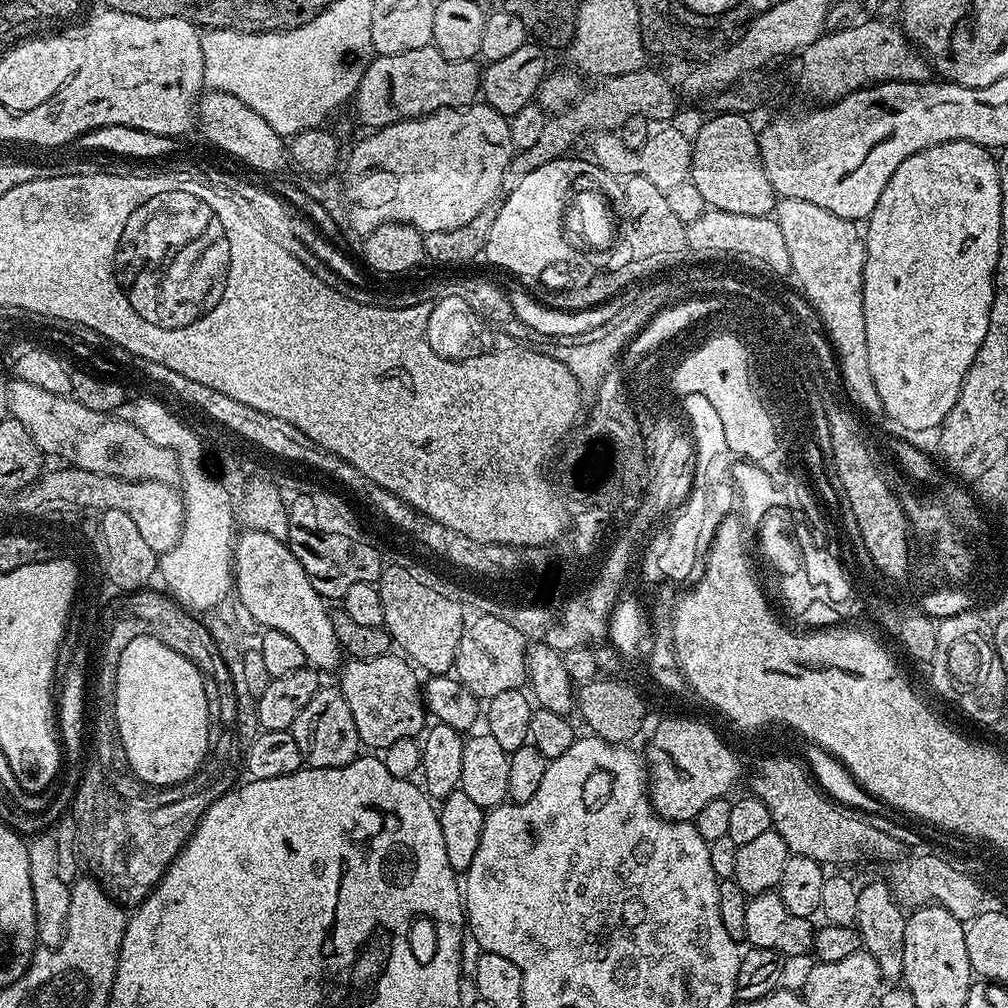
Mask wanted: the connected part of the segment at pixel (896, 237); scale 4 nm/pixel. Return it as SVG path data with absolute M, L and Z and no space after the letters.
M959 140L958 142L942 142L938 146L930 146L926 150L922 150L918 154L914 154L910 158L906 158L906 162L902 162L902 166L898 166L898 170L894 170L894 174L890 177L890 182L886 182L886 190L882 190L882 198L878 198L878 206L874 206L872 215L866 221L866 235L864 237L864 275L862 287L862 311L864 321L866 322L866 346L870 354L870 374L874 374L874 386L878 386L878 398L882 398L882 406L884 407L883 415L889 416L896 424L901 424L904 428L909 428L912 432L928 432L939 429L940 423L946 418L946 414L950 414L950 406L954 406L954 402L958 402L958 394L962 390L962 382L966 378L966 374L970 370L970 366L974 362L974 358L978 354L978 350L982 346L982 342L986 338L986 330L990 322L990 310L992 309L992 294L996 282L996 263L998 262L998 254L1000 253L1000 223L1002 222L1002 194L1000 193L1000 166L997 157L991 151L982 146L978 146L974 142L966 142Z

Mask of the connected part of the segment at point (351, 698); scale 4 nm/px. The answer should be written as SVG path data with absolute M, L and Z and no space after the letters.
M400 654L369 660L349 659L339 669L338 687L346 698L346 706L350 706L354 726L358 726L358 738L365 749L385 750L398 739L416 738L425 731L426 705L422 695L422 680L416 675L417 669Z

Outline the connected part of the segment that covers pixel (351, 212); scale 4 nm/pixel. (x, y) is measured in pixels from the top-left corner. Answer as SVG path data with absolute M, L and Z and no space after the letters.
M473 102L463 108L440 108L437 112L431 112L425 116L415 116L413 120L399 120L397 124L388 124L385 128L378 128L367 133L365 140L360 140L352 148L348 156L348 165L344 168L344 200L348 203L348 224L359 234L372 232L383 224L409 224L419 232L445 232L454 230L458 226L466 226L466 222L478 218L478 214L489 211L493 207L492 199L501 195L504 186L506 166L510 166L514 155L514 149L510 142L509 117L503 116L498 110L494 110L489 104Z

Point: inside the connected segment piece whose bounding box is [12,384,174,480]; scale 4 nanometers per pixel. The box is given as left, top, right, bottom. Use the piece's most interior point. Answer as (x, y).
(100, 442)

